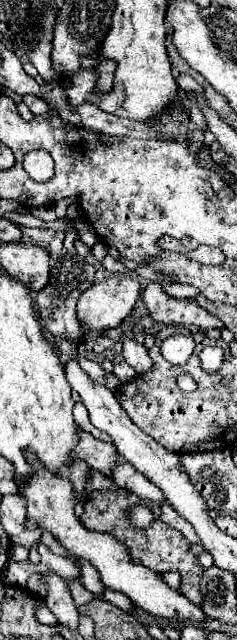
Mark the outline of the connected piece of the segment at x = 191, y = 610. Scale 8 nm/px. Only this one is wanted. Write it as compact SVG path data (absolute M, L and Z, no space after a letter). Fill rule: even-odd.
M25 452L29 464L33 464L35 474L29 478L25 488L21 488L23 496L27 498L27 518L37 522L41 530L51 532L63 548L67 548L73 556L83 558L91 562L99 574L103 584L109 590L123 592L127 598L131 598L133 604L143 608L145 612L153 616L161 616L167 620L203 620L205 614L201 612L199 606L191 604L179 590L173 590L161 574L153 572L151 568L143 568L143 564L133 564L133 558L129 556L129 548L125 550L125 544L117 540L115 536L109 536L107 532L89 532L81 520L75 516L75 504L77 496L73 490L73 484L69 484L67 476L53 476L49 474L41 464L37 464L37 458L29 452Z

